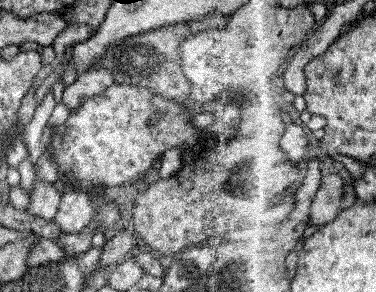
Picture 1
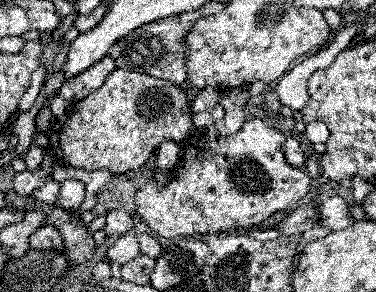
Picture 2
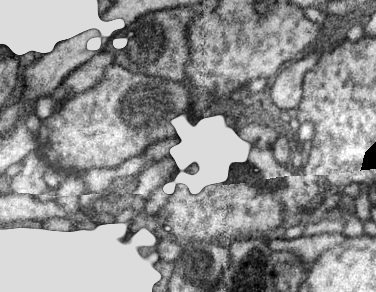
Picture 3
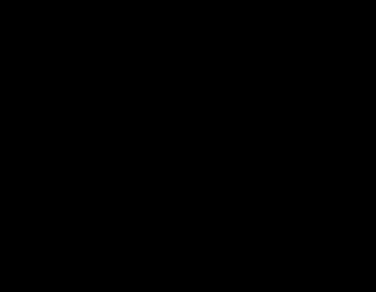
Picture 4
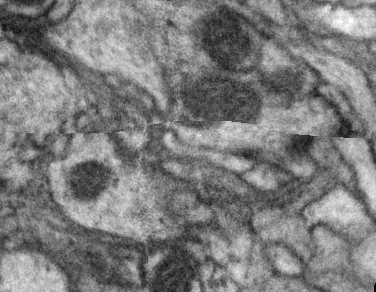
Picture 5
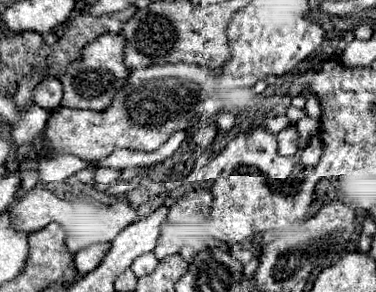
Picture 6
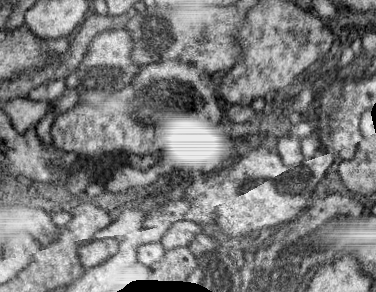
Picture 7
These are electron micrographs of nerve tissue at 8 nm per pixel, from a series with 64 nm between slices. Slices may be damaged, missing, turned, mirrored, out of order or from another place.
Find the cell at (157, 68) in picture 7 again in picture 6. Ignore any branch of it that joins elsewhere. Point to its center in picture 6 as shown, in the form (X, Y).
(162, 98)

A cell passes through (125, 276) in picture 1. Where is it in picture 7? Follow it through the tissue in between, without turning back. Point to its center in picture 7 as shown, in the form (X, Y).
(183, 231)

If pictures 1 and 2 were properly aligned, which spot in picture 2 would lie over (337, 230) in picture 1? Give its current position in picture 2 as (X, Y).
(340, 235)

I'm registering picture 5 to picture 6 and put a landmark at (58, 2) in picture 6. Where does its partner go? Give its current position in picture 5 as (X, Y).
(306, 6)

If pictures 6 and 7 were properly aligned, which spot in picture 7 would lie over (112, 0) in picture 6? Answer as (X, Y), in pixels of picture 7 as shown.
(113, 3)

